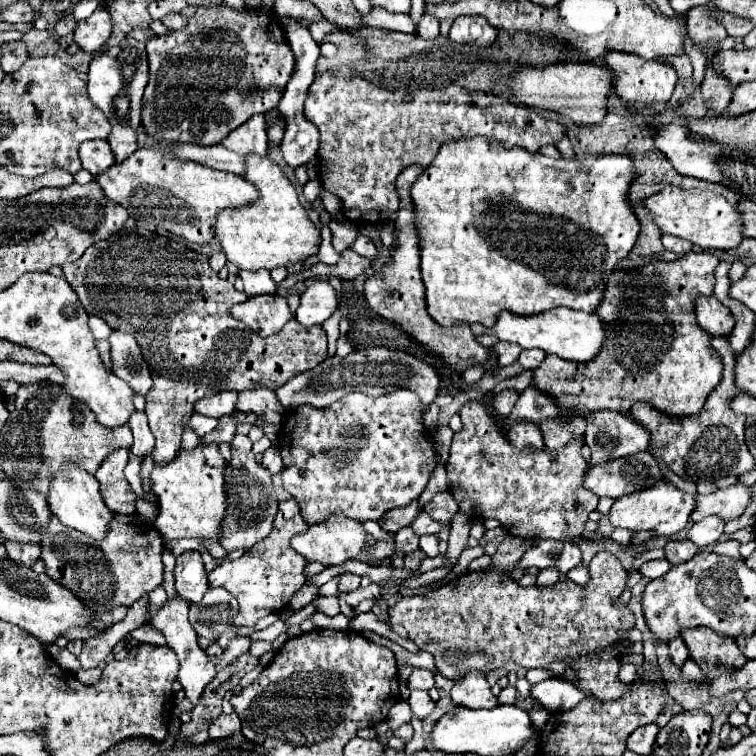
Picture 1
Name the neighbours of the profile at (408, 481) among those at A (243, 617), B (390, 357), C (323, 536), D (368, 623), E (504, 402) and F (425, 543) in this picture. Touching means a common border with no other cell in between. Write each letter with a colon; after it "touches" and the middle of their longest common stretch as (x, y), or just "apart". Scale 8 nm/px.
A: touches (301, 515)
B: touches (361, 393)
C: touches (337, 513)
D: apart
E: apart
F: apart

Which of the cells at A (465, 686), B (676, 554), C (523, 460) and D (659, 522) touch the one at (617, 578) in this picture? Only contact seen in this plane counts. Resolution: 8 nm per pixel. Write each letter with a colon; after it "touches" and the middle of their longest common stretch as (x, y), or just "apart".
A: touches (469, 672)
B: apart
C: touches (516, 535)
D: apart

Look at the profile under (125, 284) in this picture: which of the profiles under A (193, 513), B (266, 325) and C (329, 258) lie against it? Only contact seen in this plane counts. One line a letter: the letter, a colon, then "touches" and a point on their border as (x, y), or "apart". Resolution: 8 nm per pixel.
A: touches (169, 460)
B: touches (251, 328)
C: apart

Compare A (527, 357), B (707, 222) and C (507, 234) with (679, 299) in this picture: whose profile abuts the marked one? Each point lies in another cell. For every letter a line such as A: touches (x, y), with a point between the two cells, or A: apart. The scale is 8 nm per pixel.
A: touches (541, 362)
B: touches (703, 250)
C: touches (604, 288)

